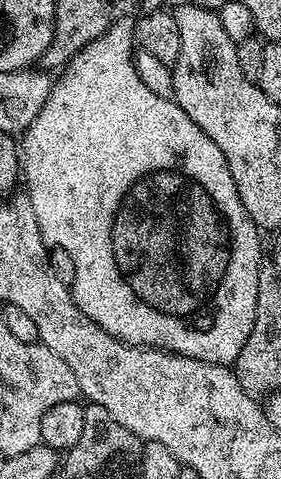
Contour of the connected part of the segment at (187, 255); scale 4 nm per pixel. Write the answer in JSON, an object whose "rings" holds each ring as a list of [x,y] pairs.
{"rings":[[[122,17],[122,18],[120,18],[120,19],[119,19],[119,21],[118,21],[118,18],[117,18],[117,20],[115,20],[115,21],[114,21],[114,22],[113,22],[113,24],[111,24],[111,27],[110,27],[110,29],[109,29],[109,30],[108,30],[108,31],[107,31],[107,33],[106,33],[106,34],[104,34],[104,35],[103,35],[103,37],[101,37],[101,38],[100,38],[100,39],[96,39],[96,40],[95,40],[95,41],[93,41],[93,42],[92,42],[92,43],[90,43],[90,44],[89,44],[89,45],[88,45],[88,47],[87,47],[87,48],[86,48],[86,49],[81,49],[81,51],[80,51],[80,52],[78,52],[78,53],[77,53],[77,54],[76,54],[76,55],[75,55],[75,56],[74,56],[74,57],[73,57],[73,58],[72,58],[72,60],[71,60],[71,61],[70,61],[70,63],[69,63],[69,65],[67,65],[67,66],[65,66],[65,68],[63,68],[63,69],[62,69],[62,70],[61,70],[61,73],[60,73],[60,76],[62,76],[62,78],[60,78],[60,79],[59,79],[59,81],[58,81],[58,78],[57,78],[57,80],[55,80],[55,81],[54,81],[54,82],[53,82],[53,84],[51,84],[51,87],[50,87],[50,94],[49,94],[49,95],[48,95],[48,99],[47,99],[47,100],[46,100],[46,102],[45,102],[45,103],[44,103],[44,107],[43,107],[43,108],[42,108],[42,110],[41,110],[41,111],[40,111],[40,115],[36,115],[36,119],[35,119],[35,120],[34,120],[34,121],[33,121],[33,123],[31,123],[31,125],[30,125],[30,126],[29,126],[29,127],[28,127],[28,128],[27,128],[27,129],[26,129],[26,132],[25,132],[25,133],[23,133],[23,134],[21,134],[21,137],[20,137],[20,173],[21,173],[21,176],[22,176],[22,177],[23,177],[23,178],[24,178],[24,185],[25,185],[25,181],[26,181],[26,189],[24,189],[24,193],[25,193],[25,196],[27,196],[27,197],[29,197],[29,199],[30,199],[30,202],[31,202],[31,203],[32,203],[32,211],[33,211],[33,212],[34,212],[34,214],[35,214],[35,215],[36,215],[36,223],[37,223],[37,224],[38,224],[38,226],[39,226],[39,227],[40,227],[40,235],[41,235],[41,236],[42,236],[42,238],[43,238],[43,239],[45,239],[45,240],[46,240],[46,244],[47,244],[47,246],[49,246],[49,248],[50,248],[50,249],[51,249],[51,250],[54,250],[54,251],[57,251],[57,249],[59,249],[59,251],[60,251],[60,252],[62,252],[62,253],[63,253],[63,255],[64,255],[64,256],[66,256],[66,257],[67,257],[67,259],[68,259],[68,260],[70,260],[70,265],[71,265],[71,267],[72,267],[72,268],[74,268],[74,281],[73,281],[73,280],[71,280],[71,281],[70,281],[70,282],[69,282],[69,287],[70,287],[70,294],[71,294],[71,295],[73,295],[73,296],[74,296],[74,302],[76,302],[76,303],[77,303],[77,305],[78,305],[78,306],[79,306],[79,307],[80,307],[80,311],[84,311],[84,315],[88,315],[88,319],[92,319],[92,323],[96,323],[96,324],[97,324],[97,325],[99,325],[99,326],[100,326],[100,327],[104,327],[104,331],[108,331],[108,335],[112,335],[112,336],[113,336],[113,337],[115,337],[115,338],[116,338],[116,339],[120,339],[120,340],[121,340],[121,341],[123,341],[123,342],[124,342],[124,343],[128,343],[128,344],[129,344],[129,345],[137,345],[137,346],[139,346],[139,347],[145,347],[145,348],[147,348],[147,349],[163,349],[163,350],[164,350],[164,351],[165,351],[165,353],[179,353],[179,354],[180,354],[180,355],[184,355],[184,356],[185,356],[185,357],[191,357],[191,358],[192,358],[192,359],[200,359],[200,360],[201,360],[201,361],[203,361],[203,362],[204,362],[204,363],[212,363],[212,364],[213,364],[213,365],[229,365],[229,366],[233,366],[233,364],[234,364],[234,361],[235,361],[235,360],[236,360],[236,359],[237,359],[237,356],[238,356],[238,355],[240,355],[240,349],[241,349],[241,348],[242,348],[242,347],[244,347],[244,343],[246,343],[246,342],[247,342],[247,340],[248,340],[248,335],[249,335],[249,332],[250,332],[250,331],[252,331],[252,325],[253,325],[253,320],[254,320],[254,319],[256,319],[256,291],[257,291],[257,279],[258,279],[258,273],[259,273],[259,268],[260,268],[260,266],[261,266],[261,265],[262,265],[262,264],[263,264],[263,261],[264,261],[264,245],[261,245],[261,243],[260,243],[260,242],[258,242],[258,236],[260,236],[260,230],[259,230],[259,228],[258,228],[258,226],[257,226],[257,225],[254,225],[254,224],[253,224],[253,223],[252,223],[252,219],[251,219],[251,218],[250,218],[250,216],[249,216],[249,215],[248,215],[248,211],[244,211],[244,203],[240,203],[240,195],[239,195],[239,194],[238,194],[238,188],[237,188],[237,187],[236,187],[236,183],[235,183],[235,182],[234,182],[234,180],[233,180],[233,179],[232,179],[232,171],[228,171],[228,161],[227,161],[227,160],[226,160],[226,159],[224,159],[224,153],[223,153],[223,152],[222,152],[222,151],[220,151],[220,147],[216,147],[216,143],[212,143],[212,139],[208,139],[208,135],[204,135],[204,131],[200,131],[200,127],[196,127],[196,123],[192,123],[192,119],[188,119],[188,115],[184,115],[184,111],[183,111],[183,110],[182,110],[182,108],[180,108],[180,107],[179,107],[179,105],[178,105],[178,102],[177,102],[177,101],[175,101],[175,100],[173,100],[173,99],[171,99],[171,98],[169,98],[169,97],[161,97],[161,96],[160,96],[160,95],[155,95],[155,94],[154,94],[154,92],[153,92],[153,91],[152,91],[152,90],[151,90],[151,89],[149,89],[149,87],[147,87],[147,85],[146,85],[146,84],[144,84],[144,83],[143,83],[143,82],[142,82],[142,80],[140,80],[140,75],[136,75],[136,67],[135,67],[135,66],[134,66],[134,62],[133,62],[133,60],[131,60],[131,58],[133,58],[133,56],[134,56],[134,54],[135,54],[135,52],[136,52],[136,46],[135,46],[135,43],[134,43],[134,21],[133,21],[133,20],[131,20],[131,18],[129,18],[129,19],[128,19],[128,18],[126,18],[126,17]]]}

